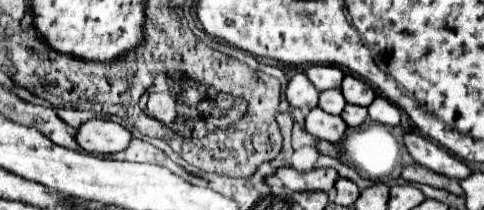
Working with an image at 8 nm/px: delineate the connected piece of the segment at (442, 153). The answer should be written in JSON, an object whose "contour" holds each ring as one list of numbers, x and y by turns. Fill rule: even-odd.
{"contour":[[404,134,404,146,408,150,408,154,414,158,414,162,426,166,428,170,454,178,454,180,462,180,468,176,468,166,462,164,456,156,452,156,448,150,436,146,434,142,422,138,420,134]]}

